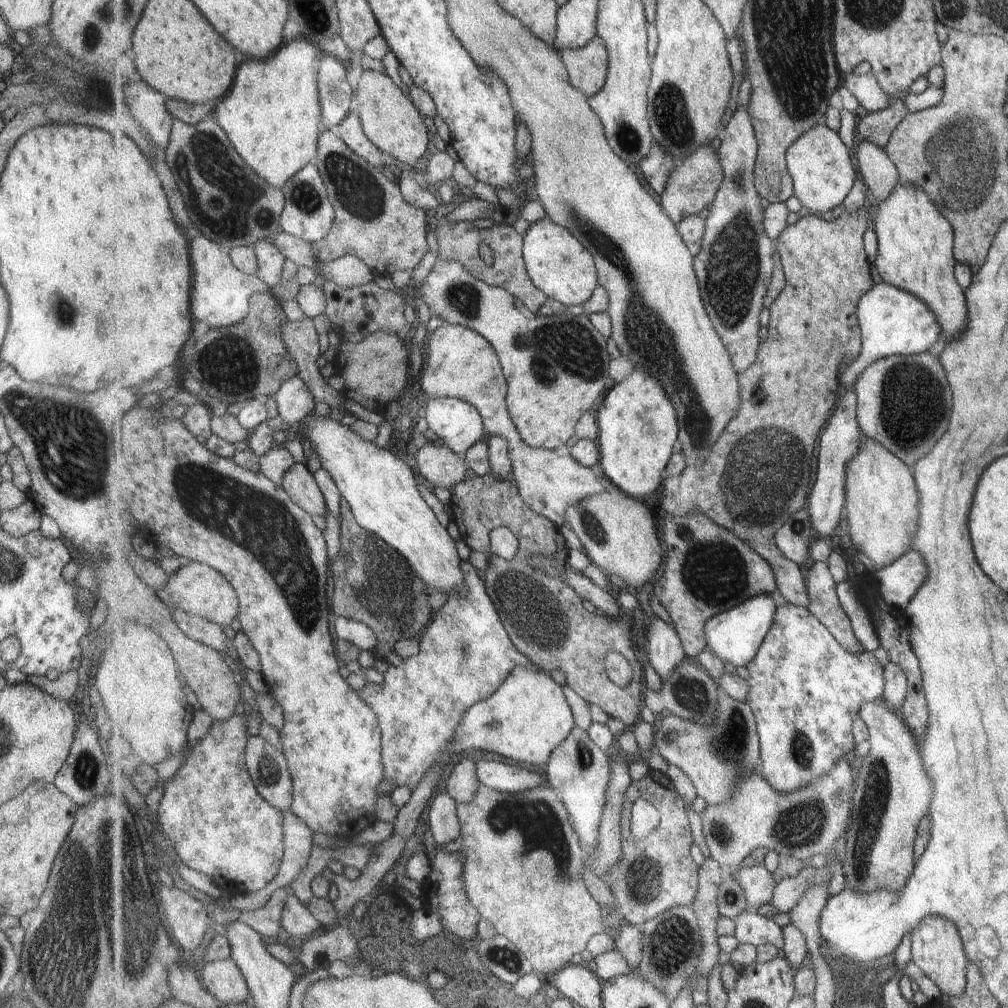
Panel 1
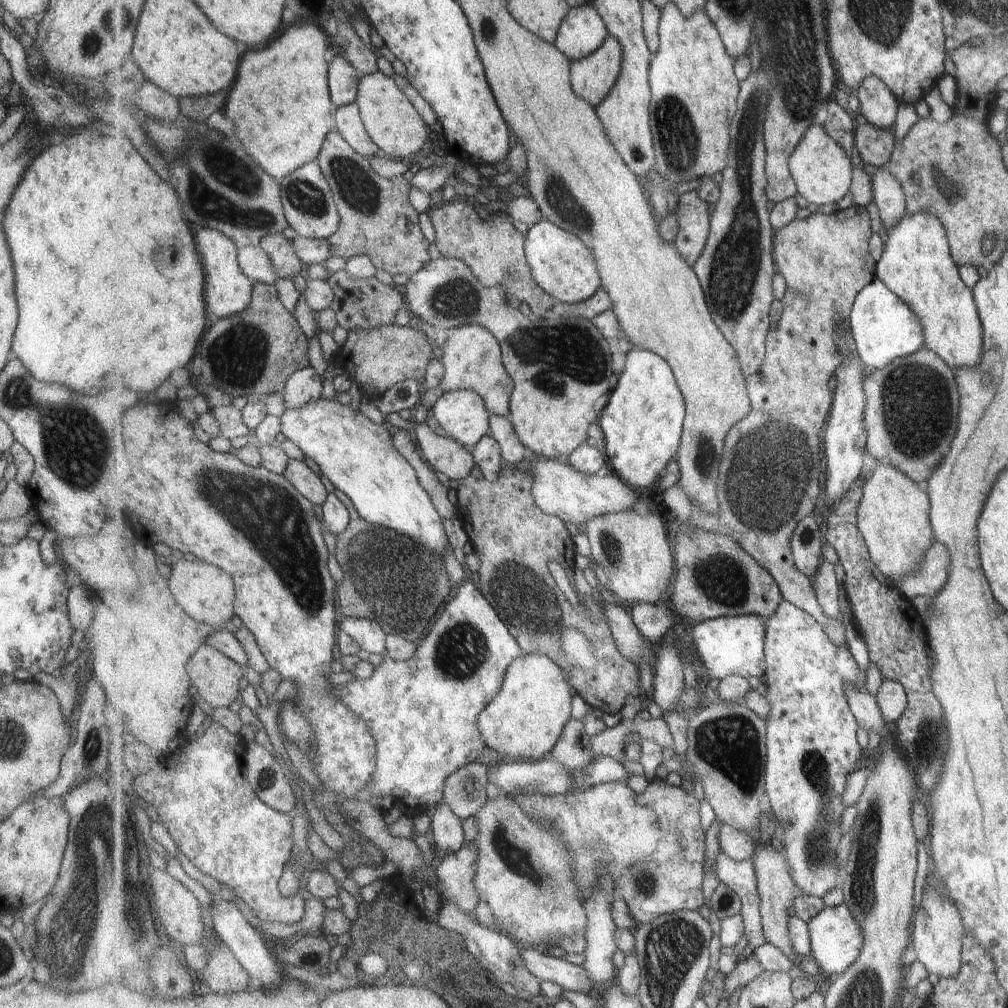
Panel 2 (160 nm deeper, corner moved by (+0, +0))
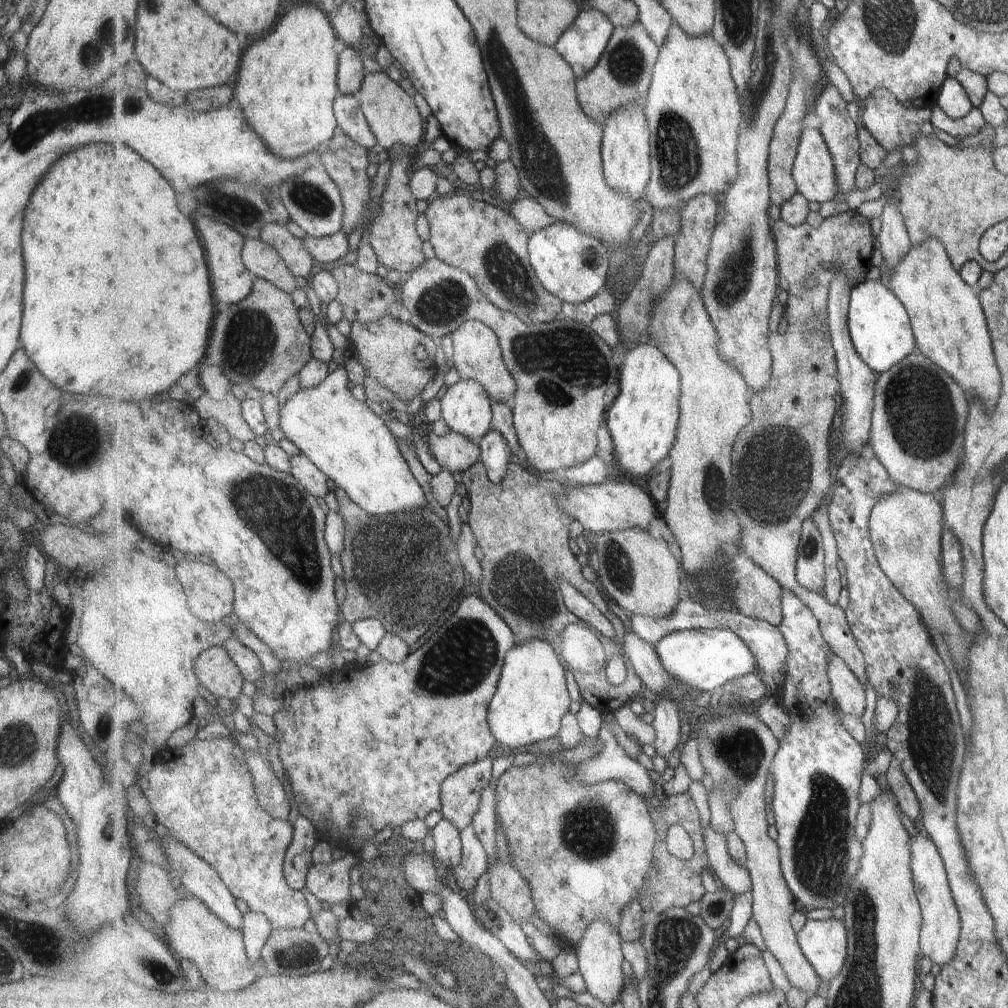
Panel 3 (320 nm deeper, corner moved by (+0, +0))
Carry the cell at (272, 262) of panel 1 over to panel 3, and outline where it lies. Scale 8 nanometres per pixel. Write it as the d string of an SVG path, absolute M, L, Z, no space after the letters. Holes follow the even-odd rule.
M266 224L260 238L279 251L295 276L302 276L304 279L312 276L311 272L313 272L313 266L315 266L315 259L306 249L304 239L293 236L286 224Z

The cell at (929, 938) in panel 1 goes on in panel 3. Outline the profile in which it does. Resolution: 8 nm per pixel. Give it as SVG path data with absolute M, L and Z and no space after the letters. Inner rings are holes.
M919 834L910 840L910 868L914 883L914 892L918 895L919 904L922 905L922 930L919 935L919 948L923 956L932 960L939 967L953 959L958 944L960 930L957 918L957 905L951 900L949 878L945 878L942 858L934 841Z

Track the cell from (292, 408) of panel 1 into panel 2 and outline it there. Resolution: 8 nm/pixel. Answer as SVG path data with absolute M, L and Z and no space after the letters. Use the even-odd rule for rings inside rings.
M311 365L294 372L286 382L286 389L284 390L286 408L297 408L319 398L323 392L321 381L322 376Z

